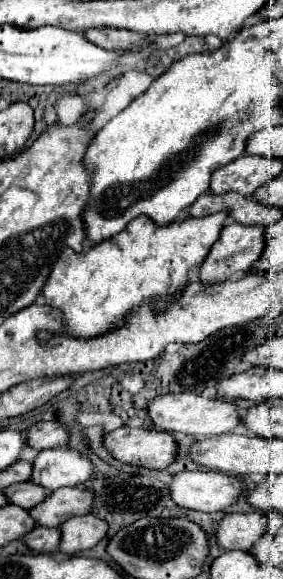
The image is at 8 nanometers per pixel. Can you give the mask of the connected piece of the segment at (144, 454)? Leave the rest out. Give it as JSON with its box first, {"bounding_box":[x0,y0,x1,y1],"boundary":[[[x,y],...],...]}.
{"bounding_box":[102,427,176,469],"boundary":[[[120,427],[102,437],[108,453],[120,463],[142,465],[148,469],[164,469],[176,455],[176,441],[170,433]]]}

